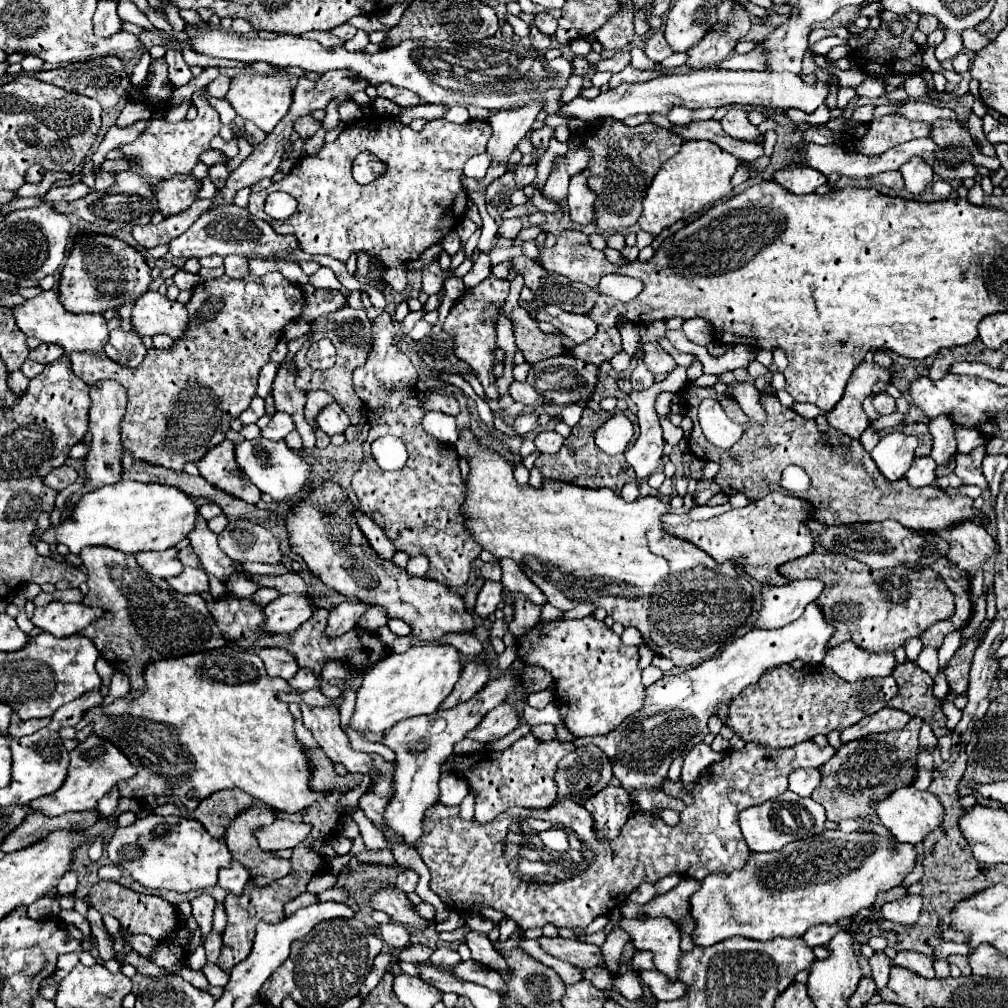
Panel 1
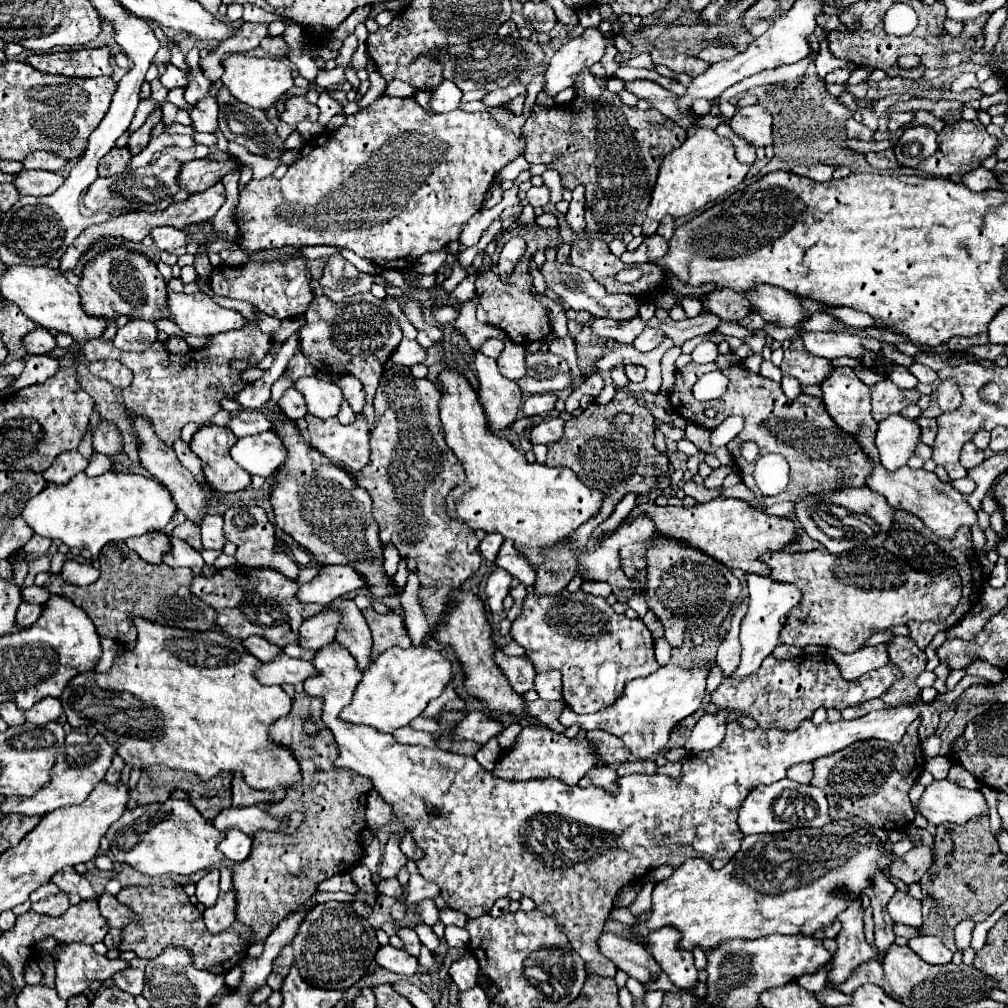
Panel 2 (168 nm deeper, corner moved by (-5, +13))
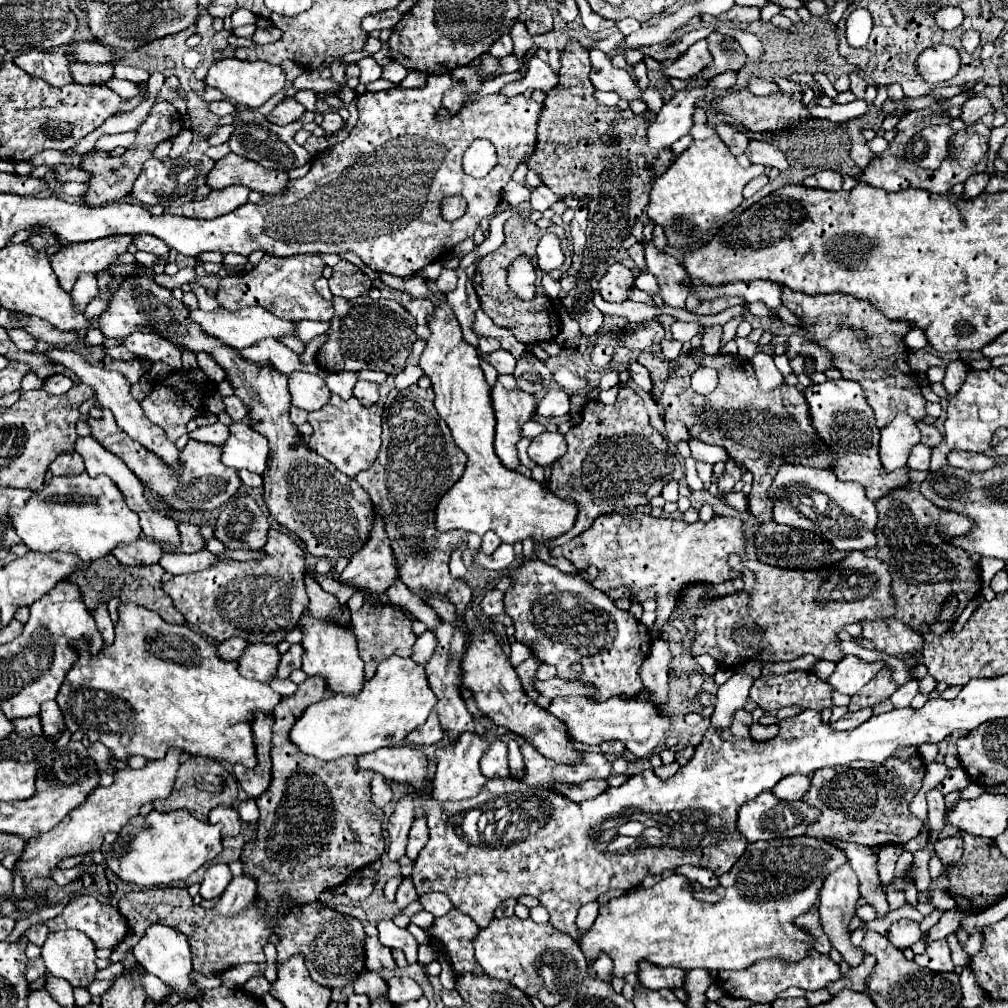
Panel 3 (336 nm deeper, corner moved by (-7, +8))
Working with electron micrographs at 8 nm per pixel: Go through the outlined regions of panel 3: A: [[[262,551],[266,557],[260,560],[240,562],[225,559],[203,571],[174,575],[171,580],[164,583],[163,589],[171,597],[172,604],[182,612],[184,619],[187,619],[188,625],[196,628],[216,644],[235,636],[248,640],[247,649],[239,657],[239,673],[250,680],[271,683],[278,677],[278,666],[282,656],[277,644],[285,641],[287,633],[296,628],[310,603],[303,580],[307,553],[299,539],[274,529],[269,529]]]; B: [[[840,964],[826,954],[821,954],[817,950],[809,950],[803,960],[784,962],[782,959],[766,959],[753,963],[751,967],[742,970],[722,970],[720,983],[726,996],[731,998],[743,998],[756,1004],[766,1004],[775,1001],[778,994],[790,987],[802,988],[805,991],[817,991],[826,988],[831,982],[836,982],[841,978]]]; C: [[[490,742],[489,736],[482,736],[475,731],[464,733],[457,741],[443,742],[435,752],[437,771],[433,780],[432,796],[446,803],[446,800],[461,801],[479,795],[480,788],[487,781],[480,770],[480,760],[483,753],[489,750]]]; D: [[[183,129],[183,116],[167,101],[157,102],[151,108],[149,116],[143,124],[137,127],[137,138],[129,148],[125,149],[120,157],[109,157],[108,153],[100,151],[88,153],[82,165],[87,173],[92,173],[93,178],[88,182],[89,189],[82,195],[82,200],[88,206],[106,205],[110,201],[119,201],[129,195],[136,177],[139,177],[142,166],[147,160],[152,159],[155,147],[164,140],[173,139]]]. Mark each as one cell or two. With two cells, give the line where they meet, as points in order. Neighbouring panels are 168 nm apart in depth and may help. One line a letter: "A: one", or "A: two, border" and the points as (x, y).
A: two, border (248, 643), (264, 642), (276, 645)
B: one
C: one
D: one

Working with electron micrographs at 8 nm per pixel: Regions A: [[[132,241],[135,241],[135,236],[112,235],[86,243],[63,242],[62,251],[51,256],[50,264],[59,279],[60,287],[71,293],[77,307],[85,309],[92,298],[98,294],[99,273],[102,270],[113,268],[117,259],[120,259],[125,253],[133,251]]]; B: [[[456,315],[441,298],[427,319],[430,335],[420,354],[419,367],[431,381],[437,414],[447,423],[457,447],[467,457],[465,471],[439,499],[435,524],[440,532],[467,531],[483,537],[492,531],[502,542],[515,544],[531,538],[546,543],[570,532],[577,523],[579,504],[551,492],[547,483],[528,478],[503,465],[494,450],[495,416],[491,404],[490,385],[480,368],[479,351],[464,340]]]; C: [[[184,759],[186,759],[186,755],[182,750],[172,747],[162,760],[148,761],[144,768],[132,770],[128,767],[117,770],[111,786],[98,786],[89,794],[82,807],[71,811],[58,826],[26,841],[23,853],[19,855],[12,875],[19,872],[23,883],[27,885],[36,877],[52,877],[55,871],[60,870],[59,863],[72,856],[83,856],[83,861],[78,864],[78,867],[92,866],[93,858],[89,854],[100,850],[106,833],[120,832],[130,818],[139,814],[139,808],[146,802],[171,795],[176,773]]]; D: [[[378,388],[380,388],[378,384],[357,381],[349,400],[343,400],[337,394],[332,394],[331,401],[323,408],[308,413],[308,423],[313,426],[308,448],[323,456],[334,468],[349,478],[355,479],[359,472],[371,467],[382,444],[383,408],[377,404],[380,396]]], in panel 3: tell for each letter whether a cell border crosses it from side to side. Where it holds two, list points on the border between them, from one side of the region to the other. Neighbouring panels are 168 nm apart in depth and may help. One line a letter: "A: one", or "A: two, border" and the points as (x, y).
A: two, border (97, 276), (89, 272), (82, 272), (74, 281), (70, 291)
B: one
C: one
D: two, border (352, 397), (364, 406), (376, 403)

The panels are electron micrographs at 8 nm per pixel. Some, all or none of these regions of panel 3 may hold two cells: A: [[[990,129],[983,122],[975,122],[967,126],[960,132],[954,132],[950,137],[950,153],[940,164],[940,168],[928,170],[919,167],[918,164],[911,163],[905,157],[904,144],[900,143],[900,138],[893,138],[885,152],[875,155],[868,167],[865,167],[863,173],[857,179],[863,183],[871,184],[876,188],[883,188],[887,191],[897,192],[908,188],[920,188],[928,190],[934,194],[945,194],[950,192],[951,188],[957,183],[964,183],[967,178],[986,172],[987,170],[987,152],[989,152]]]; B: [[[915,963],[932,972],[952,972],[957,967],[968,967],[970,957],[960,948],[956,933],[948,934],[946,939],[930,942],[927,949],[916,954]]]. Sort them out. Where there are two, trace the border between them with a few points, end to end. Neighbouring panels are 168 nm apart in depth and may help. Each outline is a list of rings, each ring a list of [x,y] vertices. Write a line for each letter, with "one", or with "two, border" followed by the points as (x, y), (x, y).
A: one
B: two, border (946, 939), (950, 958), (955, 966)

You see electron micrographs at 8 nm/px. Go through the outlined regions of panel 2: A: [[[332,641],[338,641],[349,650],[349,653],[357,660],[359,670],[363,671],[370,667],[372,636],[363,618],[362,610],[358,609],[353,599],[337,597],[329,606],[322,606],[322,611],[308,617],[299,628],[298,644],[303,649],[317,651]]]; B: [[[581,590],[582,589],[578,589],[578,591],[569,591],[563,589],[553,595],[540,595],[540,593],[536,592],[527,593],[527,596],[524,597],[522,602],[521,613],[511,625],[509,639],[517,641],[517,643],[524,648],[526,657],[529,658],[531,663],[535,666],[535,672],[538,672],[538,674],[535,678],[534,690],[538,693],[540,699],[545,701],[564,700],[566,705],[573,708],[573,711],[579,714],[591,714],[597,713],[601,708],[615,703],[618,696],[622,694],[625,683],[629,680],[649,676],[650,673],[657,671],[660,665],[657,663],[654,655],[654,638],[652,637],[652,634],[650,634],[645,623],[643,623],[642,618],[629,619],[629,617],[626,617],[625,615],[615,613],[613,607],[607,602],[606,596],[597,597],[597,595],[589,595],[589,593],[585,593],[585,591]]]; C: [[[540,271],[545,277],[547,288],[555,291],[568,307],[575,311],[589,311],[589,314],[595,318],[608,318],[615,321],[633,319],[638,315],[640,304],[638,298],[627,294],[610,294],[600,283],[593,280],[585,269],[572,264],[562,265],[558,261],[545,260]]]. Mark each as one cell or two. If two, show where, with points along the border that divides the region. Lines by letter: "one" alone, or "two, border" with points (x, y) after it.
A: two, border (322, 610), (334, 609), (339, 614), (339, 622), (333, 637), (334, 640)
B: two, border (538, 672), (551, 668), (556, 668), (559, 671), (561, 674), (563, 699)
C: one

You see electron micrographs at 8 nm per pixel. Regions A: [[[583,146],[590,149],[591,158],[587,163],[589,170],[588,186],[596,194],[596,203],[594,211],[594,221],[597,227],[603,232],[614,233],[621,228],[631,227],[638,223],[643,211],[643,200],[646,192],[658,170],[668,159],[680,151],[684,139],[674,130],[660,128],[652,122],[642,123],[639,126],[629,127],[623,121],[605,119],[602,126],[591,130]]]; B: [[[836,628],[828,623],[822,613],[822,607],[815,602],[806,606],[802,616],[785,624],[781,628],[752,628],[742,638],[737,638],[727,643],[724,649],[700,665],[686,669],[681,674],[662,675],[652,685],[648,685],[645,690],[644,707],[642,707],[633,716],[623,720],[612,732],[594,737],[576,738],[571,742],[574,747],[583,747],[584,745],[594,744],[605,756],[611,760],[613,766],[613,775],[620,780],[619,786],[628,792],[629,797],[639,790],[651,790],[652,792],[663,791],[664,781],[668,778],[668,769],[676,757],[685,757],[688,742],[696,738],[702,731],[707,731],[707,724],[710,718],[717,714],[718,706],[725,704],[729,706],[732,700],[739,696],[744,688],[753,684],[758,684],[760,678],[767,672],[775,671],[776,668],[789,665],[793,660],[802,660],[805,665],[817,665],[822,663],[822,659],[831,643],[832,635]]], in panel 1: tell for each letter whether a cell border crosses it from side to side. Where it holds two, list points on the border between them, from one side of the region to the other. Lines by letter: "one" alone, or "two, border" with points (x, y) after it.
A: one
B: one

